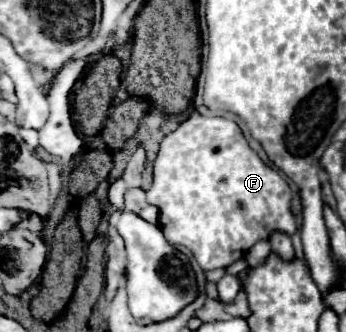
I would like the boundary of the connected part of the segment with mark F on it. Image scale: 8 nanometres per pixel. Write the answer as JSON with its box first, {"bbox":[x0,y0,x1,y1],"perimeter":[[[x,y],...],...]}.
{"bbox":[146,112,296,270],"perimeter":[[[194,112],[174,132],[170,132],[162,140],[158,158],[154,160],[154,182],[146,192],[146,198],[150,204],[160,208],[158,222],[166,240],[170,244],[186,246],[202,270],[228,268],[244,258],[258,240],[270,240],[274,232],[284,232],[288,236],[296,232],[296,220],[290,212],[290,186],[250,150],[238,124],[226,118],[200,116]]]}

